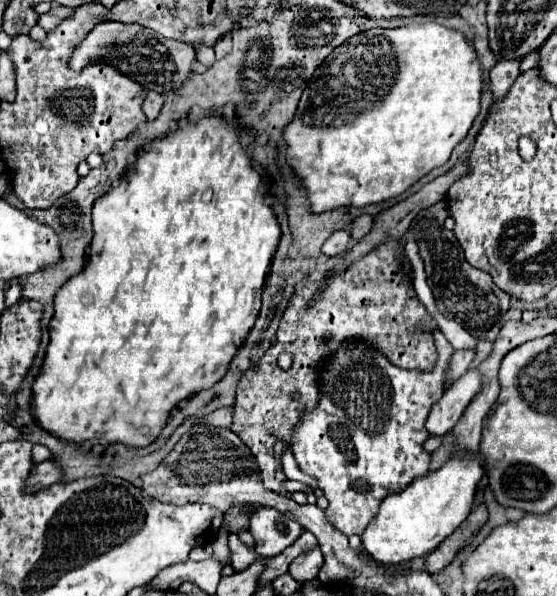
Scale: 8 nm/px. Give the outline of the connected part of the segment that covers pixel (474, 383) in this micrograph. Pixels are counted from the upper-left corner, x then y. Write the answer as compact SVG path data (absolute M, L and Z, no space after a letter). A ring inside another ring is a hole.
M467 369L451 387L445 389L445 395L431 407L427 417L427 429L431 435L445 435L455 427L471 399L483 389L481 371Z

